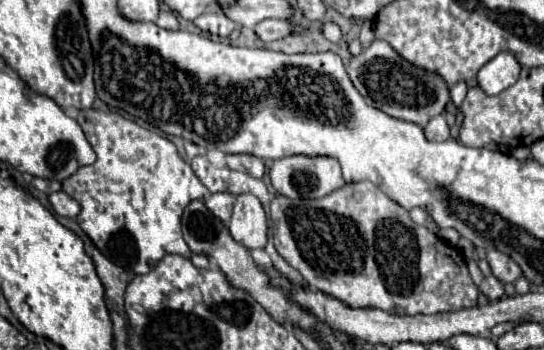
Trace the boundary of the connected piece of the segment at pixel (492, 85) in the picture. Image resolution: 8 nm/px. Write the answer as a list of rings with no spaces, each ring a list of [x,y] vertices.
[[[502,51],[490,59],[478,73],[478,85],[486,95],[498,95],[518,81],[522,65],[512,51]]]

